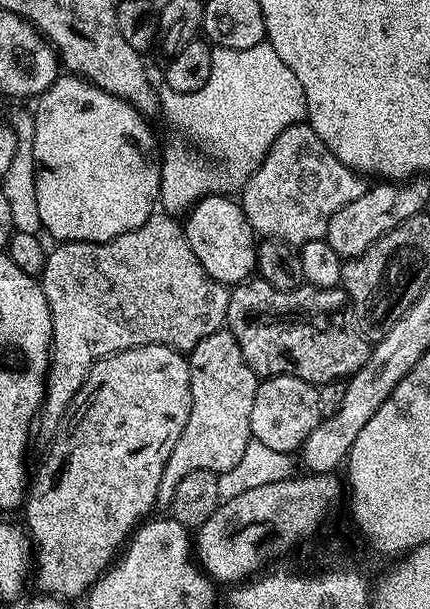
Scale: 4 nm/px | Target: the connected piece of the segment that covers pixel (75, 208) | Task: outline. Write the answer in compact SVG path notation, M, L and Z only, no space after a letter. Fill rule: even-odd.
M78 74L60 75L38 97L39 109L34 109L35 133L33 134L33 146L31 153L35 159L35 185L37 186L37 214L41 214L43 223L42 231L52 236L52 241L66 242L89 242L90 244L104 244L115 240L121 234L129 230L137 230L148 218L153 215L159 199L159 169L161 167L161 155L159 156L159 144L155 141L155 132L150 128L148 117L137 111L128 100L120 96L109 94L101 90L95 84L90 84Z

